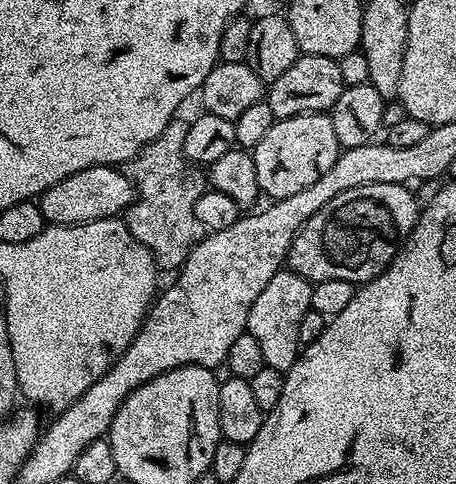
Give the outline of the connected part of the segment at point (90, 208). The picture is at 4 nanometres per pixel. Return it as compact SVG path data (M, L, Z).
M96 164L86 170L78 170L62 182L50 186L38 197L45 221L53 224L85 224L95 220L111 220L128 211L137 197L127 171L116 166Z

